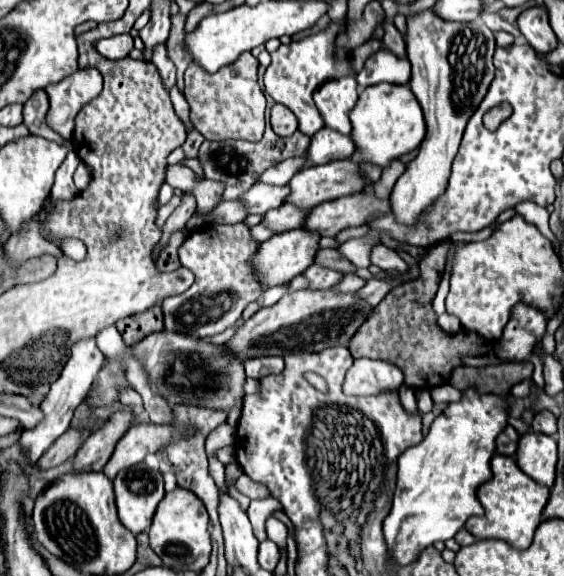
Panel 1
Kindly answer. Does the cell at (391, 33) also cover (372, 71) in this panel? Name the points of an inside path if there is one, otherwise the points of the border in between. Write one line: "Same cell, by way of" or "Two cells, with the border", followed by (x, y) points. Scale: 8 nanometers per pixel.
Two cells, with the border (384, 47), (387, 50), (390, 50), (390, 53), (395, 54), (395, 56), (398, 56), (402, 59), (407, 59)

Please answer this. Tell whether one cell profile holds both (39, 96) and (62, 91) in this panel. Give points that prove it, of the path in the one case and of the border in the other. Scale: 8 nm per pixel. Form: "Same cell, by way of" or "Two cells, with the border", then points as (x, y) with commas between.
Two cells, with the border (44, 89), (50, 104), (46, 115), (47, 126), (57, 132), (57, 134), (65, 137)

